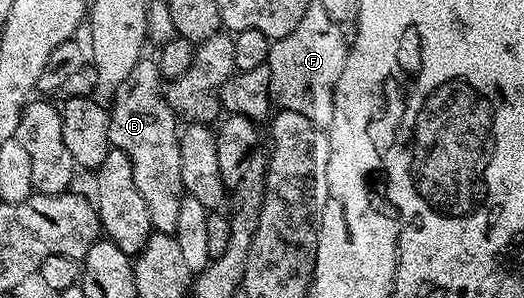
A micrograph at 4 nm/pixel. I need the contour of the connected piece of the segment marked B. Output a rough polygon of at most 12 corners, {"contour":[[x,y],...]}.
{"contour":[[154,59],[109,103],[154,231],[175,235],[179,122]]}

